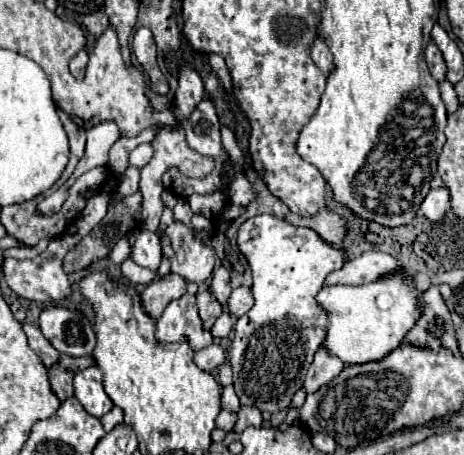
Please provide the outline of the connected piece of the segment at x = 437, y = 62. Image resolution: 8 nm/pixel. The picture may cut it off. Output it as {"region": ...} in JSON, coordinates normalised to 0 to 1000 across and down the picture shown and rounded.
{"region":[[[927,92],[922,105],[918,105],[918,141],[922,141],[927,163],[944,180],[961,176],[961,136],[957,136],[957,123],[948,119],[948,110],[944,110],[944,101],[935,92]]]}

